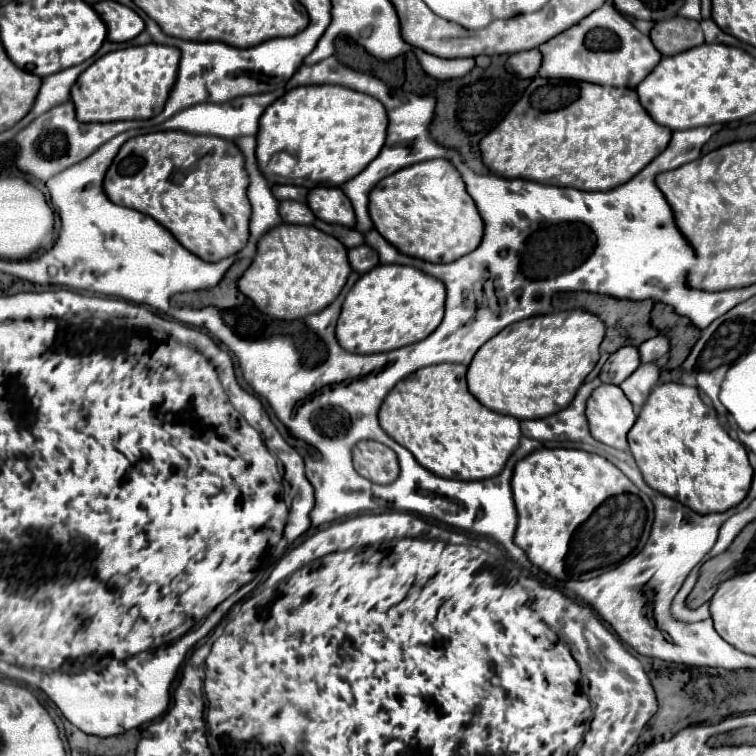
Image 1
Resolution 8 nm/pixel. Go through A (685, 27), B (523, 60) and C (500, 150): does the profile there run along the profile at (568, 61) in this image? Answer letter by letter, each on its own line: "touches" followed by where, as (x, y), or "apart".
A: touches (654, 46)
B: touches (541, 60)
C: touches (586, 81)

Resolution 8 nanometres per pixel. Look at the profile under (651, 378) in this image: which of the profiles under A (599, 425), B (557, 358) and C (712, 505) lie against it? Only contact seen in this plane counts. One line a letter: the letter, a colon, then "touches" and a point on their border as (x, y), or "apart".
A: touches (628, 399)
B: apart
C: touches (646, 399)

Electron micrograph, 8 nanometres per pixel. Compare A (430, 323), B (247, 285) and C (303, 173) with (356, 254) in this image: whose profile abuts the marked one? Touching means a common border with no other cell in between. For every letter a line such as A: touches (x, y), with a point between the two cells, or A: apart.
A: touches (371, 269)
B: touches (348, 260)
C: apart

